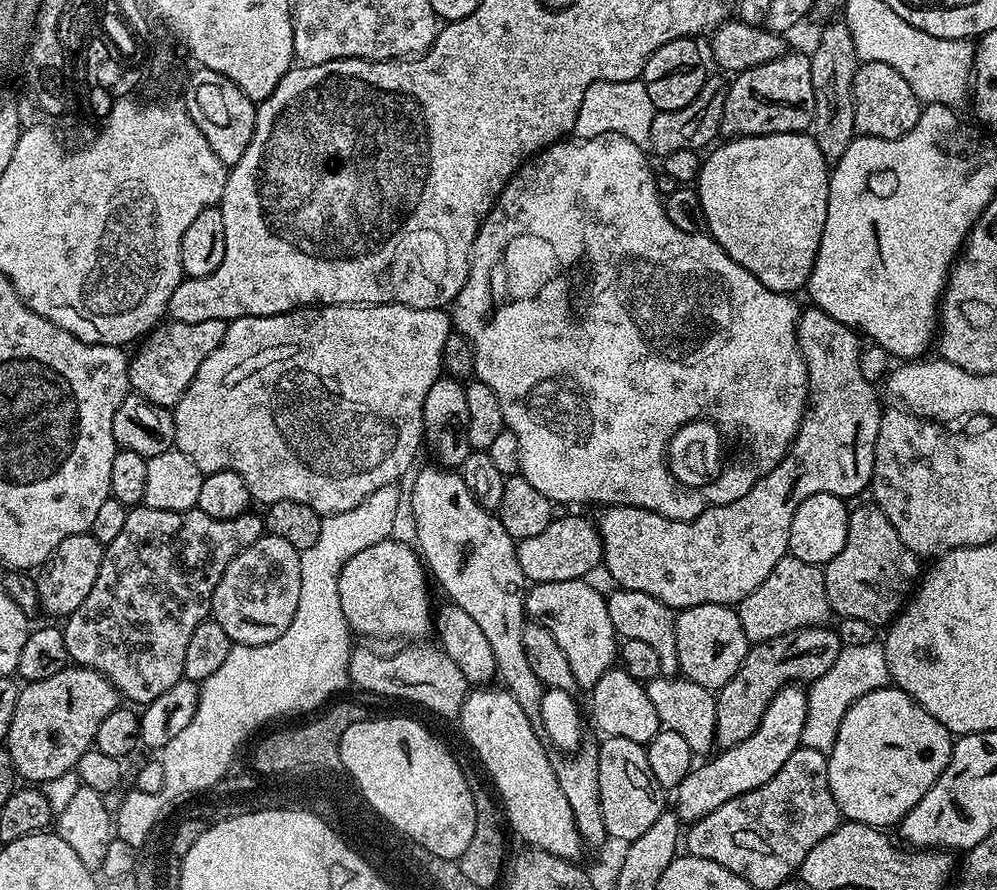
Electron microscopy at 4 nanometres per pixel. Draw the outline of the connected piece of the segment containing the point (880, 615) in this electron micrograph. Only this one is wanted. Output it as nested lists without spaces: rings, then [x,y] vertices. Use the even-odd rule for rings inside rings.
[[[867,502],[861,508],[853,507],[848,514],[848,529],[846,530],[846,546],[829,564],[823,565],[824,581],[826,582],[826,598],[829,609],[837,617],[858,618],[875,626],[891,625],[908,603],[918,581],[922,576],[921,557],[911,552],[898,538],[898,530],[890,526],[890,518],[875,503]]]

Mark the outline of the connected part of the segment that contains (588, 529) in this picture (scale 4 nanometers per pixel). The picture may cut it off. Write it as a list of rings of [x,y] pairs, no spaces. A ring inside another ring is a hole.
[[[557,515],[534,538],[526,538],[516,545],[518,566],[522,566],[525,581],[532,584],[542,582],[566,582],[585,579],[595,568],[601,567],[604,559],[604,547],[600,541],[597,525],[580,516]]]

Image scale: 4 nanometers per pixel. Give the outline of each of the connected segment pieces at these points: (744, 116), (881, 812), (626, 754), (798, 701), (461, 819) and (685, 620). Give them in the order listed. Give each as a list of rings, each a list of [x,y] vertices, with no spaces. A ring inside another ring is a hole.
[[[789,50],[782,58],[766,62],[762,66],[748,68],[745,72],[735,73],[728,84],[726,106],[722,110],[721,133],[725,137],[761,136],[771,132],[790,134],[808,132],[814,118],[814,82],[810,82],[810,59],[796,50]]]
[[[889,686],[874,690],[870,694],[862,694],[862,698],[858,698],[858,702],[854,702],[854,706],[850,706],[850,710],[846,710],[846,718],[842,718],[842,726],[838,726],[838,738],[834,742],[832,751],[827,753],[828,785],[830,794],[834,794],[834,802],[838,806],[841,817],[853,824],[865,824],[881,830],[891,829],[891,824],[892,827],[899,825],[900,819],[906,814],[910,814],[910,810],[914,810],[914,806],[918,806],[918,802],[922,802],[926,790],[930,790],[930,786],[934,786],[936,779],[946,770],[952,757],[953,743],[953,733],[948,732],[946,726],[942,726],[942,722],[938,722],[938,718],[931,716],[913,696],[906,694],[900,688]]]
[[[610,736],[603,741],[598,758],[598,790],[602,794],[602,818],[614,825],[614,836],[623,842],[638,839],[666,810],[666,804],[660,801],[660,784],[650,774],[647,751],[626,738]]]
[[[789,686],[774,694],[770,706],[766,706],[766,714],[762,714],[762,722],[758,722],[758,730],[754,730],[746,742],[717,751],[708,758],[713,760],[705,764],[697,763],[692,772],[682,778],[674,790],[676,815],[681,821],[695,822],[706,818],[706,814],[714,814],[714,810],[730,802],[730,798],[738,798],[750,790],[758,790],[758,786],[766,786],[766,782],[770,782],[770,778],[774,778],[774,774],[786,766],[786,758],[801,747],[802,730],[807,721],[808,694],[803,687]]]
[[[380,716],[369,718],[366,721],[354,722],[352,726],[347,727],[341,738],[341,760],[345,764],[346,770],[354,776],[356,780],[360,780],[362,785],[362,794],[368,796],[368,800],[372,804],[376,804],[376,809],[384,812],[386,822],[390,822],[392,827],[403,836],[414,838],[418,842],[422,842],[422,846],[426,850],[432,851],[439,857],[455,858],[462,855],[466,850],[466,846],[470,846],[470,838],[474,838],[474,822],[476,821],[476,811],[474,810],[474,798],[472,797],[472,785],[469,777],[464,777],[464,772],[460,769],[460,764],[454,757],[448,753],[448,748],[436,736],[431,736],[422,725],[416,720],[411,720],[408,716]]]
[[[703,604],[683,609],[676,616],[676,645],[679,671],[698,686],[718,690],[734,678],[750,647],[735,607],[726,604]]]

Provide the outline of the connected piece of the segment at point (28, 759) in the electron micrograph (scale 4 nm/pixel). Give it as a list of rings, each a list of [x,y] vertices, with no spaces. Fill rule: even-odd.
[[[69,666],[50,678],[27,681],[16,693],[14,718],[10,718],[6,741],[17,777],[43,786],[49,780],[71,773],[78,758],[93,747],[98,722],[121,704],[122,697],[116,687],[93,668]]]

